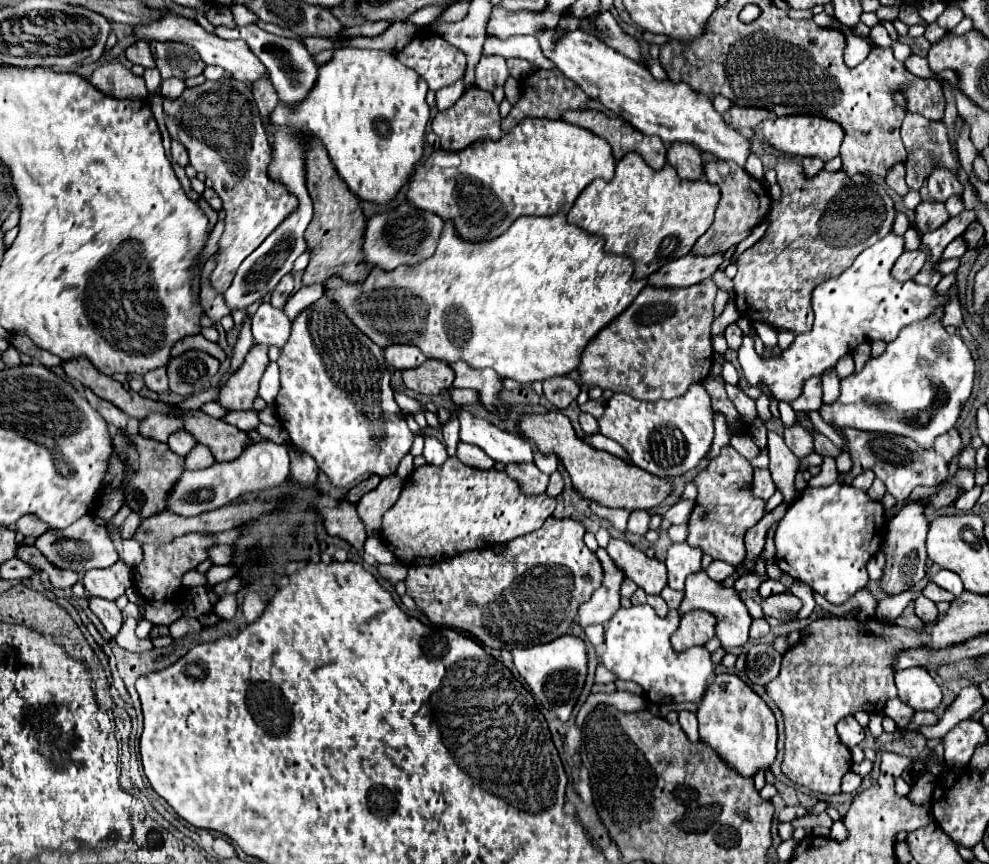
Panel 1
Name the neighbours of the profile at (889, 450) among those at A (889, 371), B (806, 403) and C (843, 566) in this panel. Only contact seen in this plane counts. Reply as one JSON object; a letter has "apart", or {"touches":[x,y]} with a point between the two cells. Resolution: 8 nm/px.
{"A":{"touches":[901,435]},"B":"apart","C":{"touches":[844,482]}}

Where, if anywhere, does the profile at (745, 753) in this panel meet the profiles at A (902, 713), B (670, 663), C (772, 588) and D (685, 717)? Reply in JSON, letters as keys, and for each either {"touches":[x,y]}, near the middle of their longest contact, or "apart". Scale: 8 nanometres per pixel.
{"A":"apart","B":{"touches":[706,686]},"C":"apart","D":{"touches":[697,724]}}

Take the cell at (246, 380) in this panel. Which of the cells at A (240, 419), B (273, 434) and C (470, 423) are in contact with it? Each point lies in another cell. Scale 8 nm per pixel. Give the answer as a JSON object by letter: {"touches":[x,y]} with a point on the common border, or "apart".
{"A":{"touches":[241,410]},"B":"apart","C":"apart"}

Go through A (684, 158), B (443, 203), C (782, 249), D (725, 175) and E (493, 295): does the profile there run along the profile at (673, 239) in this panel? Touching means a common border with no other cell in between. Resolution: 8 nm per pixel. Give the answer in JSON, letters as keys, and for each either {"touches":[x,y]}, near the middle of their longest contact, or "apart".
{"A":{"touches":[680,176]},"B":{"touches":[590,183]},"C":"apart","D":{"touches":[714,212]},"E":{"touches":[604,246]}}

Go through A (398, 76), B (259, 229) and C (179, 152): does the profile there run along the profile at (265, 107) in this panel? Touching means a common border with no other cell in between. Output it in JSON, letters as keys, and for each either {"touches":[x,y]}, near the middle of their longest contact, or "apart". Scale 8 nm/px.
{"A":{"touches":[271,111]},"B":{"touches":[257,107]},"C":"apart"}

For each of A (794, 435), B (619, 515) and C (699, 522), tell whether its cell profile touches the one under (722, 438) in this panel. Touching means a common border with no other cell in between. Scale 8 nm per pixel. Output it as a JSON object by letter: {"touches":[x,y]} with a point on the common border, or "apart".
{"A":"apart","B":"apart","C":{"touches":[720,452]}}

